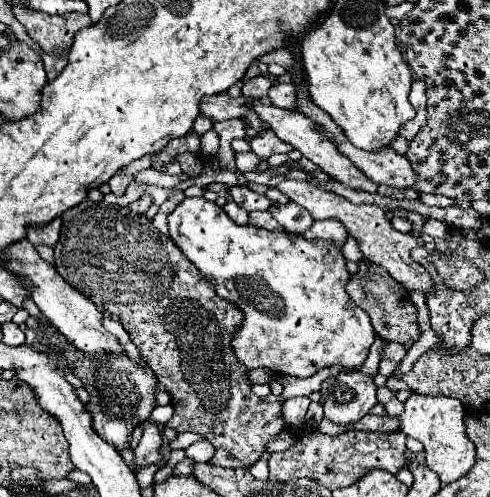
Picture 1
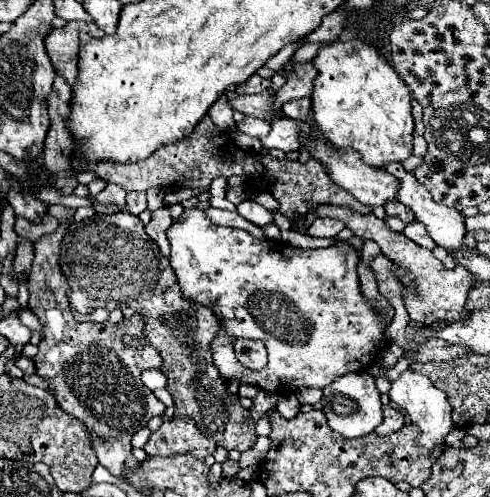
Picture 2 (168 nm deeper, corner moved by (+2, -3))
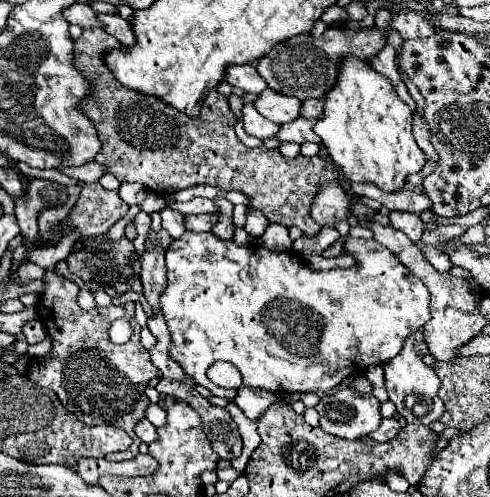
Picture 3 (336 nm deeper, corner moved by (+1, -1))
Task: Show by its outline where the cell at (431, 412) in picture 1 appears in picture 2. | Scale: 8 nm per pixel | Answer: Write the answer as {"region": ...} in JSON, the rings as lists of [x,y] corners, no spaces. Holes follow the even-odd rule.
{"region":[[[403,371],[393,383],[391,383],[391,391],[389,397],[393,403],[397,403],[401,409],[405,409],[411,417],[411,421],[421,429],[421,445],[423,447],[435,447],[441,445],[445,435],[453,429],[453,421],[451,421],[451,405],[447,401],[447,395],[437,389],[425,375],[417,373],[417,371]]]}

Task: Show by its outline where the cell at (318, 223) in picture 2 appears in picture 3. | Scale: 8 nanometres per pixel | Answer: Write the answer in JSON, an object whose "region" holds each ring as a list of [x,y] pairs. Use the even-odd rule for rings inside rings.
{"region":[[[326,183],[314,197],[310,215],[318,225],[334,227],[336,223],[348,219],[348,215],[350,215],[348,205],[350,205],[350,201],[348,201],[348,195],[344,193],[344,189],[336,183]]]}

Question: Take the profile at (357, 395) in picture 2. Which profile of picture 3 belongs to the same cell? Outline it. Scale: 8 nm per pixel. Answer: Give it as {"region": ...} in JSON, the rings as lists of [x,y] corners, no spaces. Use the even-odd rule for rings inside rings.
{"region":[[[342,387],[334,395],[324,395],[316,405],[320,425],[326,433],[342,439],[358,439],[380,425],[380,401],[372,393]]]}

